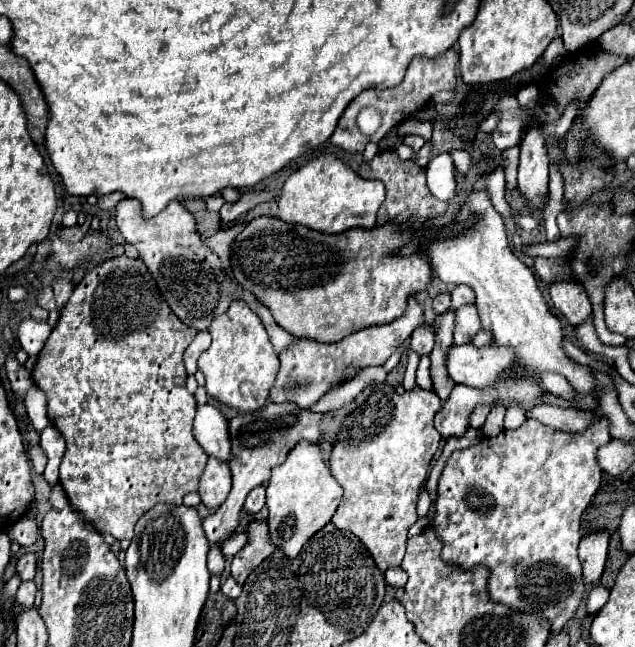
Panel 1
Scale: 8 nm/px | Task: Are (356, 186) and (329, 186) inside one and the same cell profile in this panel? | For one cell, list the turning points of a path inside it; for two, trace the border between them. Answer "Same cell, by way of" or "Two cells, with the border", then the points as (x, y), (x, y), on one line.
Same cell, by way of (343, 193)

